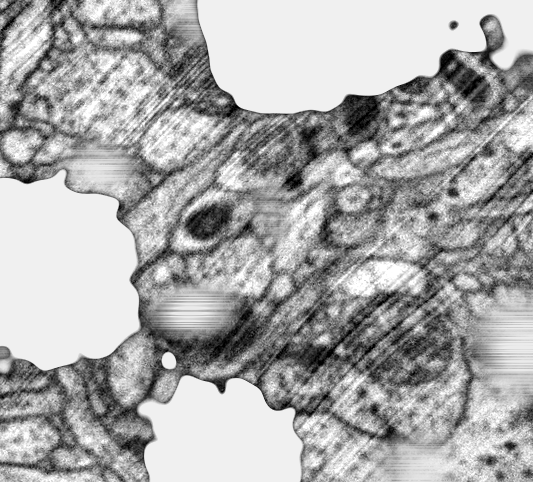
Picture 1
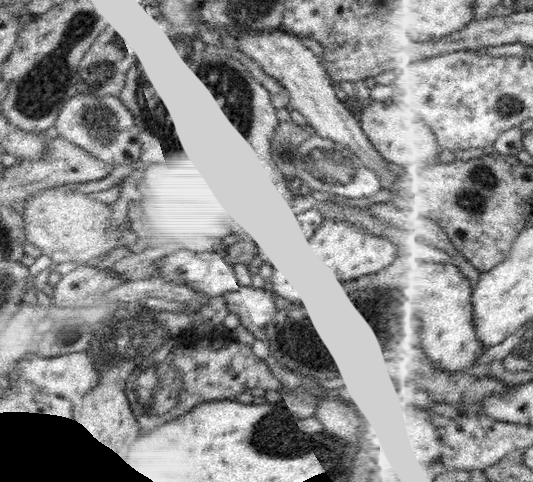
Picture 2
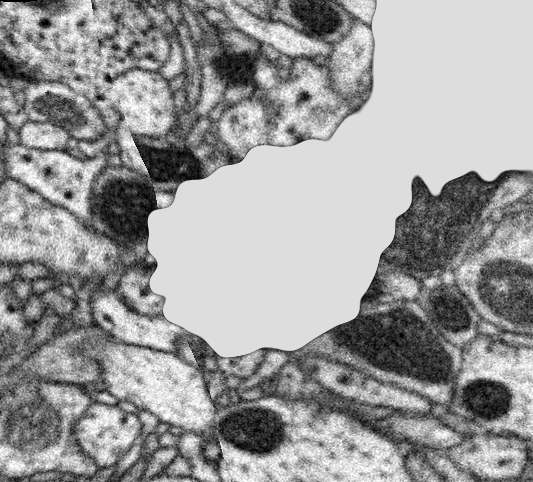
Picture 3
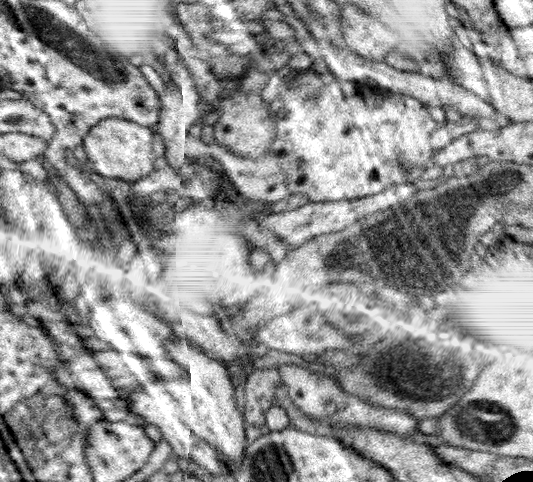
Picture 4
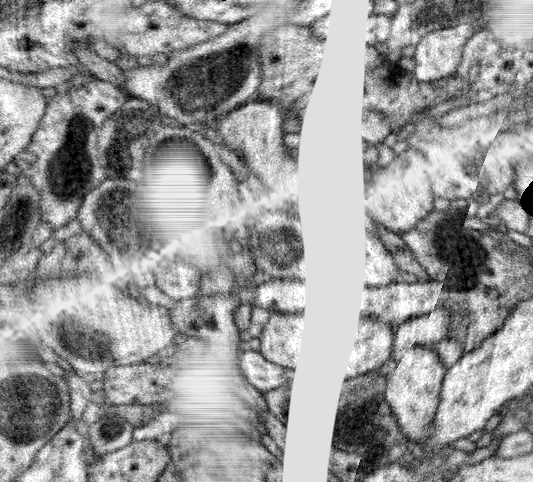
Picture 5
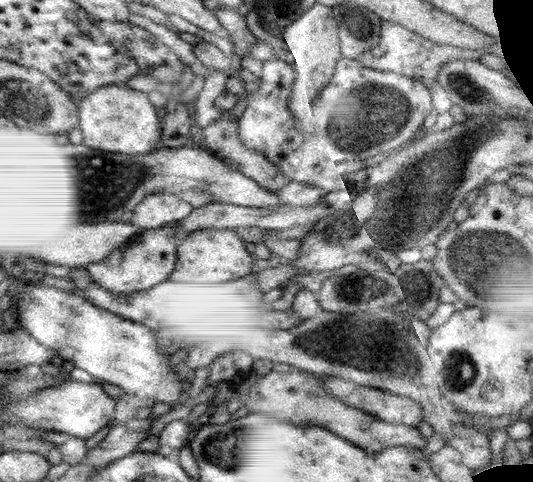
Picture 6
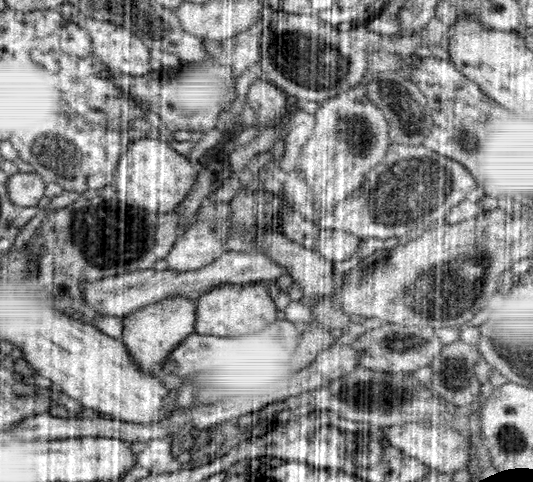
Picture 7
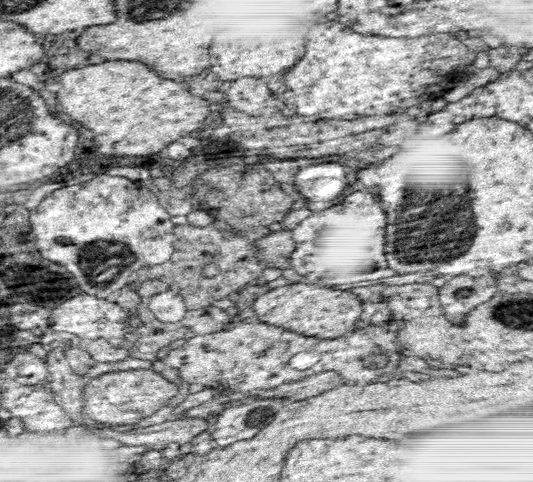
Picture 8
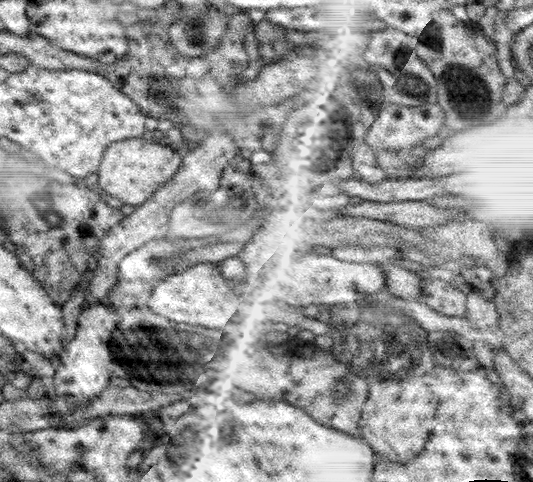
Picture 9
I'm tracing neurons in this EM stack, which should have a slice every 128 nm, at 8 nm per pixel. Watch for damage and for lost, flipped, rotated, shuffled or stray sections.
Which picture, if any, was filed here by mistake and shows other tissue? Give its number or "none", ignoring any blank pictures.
8

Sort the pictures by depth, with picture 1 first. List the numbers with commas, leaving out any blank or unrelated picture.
1, 9, 2, 5, 7, 6, 3, 4

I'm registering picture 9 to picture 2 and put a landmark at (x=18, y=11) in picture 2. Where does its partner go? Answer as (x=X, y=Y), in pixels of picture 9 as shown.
(x=495, y=21)

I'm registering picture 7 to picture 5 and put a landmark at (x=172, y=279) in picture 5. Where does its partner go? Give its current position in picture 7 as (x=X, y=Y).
(x=353, y=239)

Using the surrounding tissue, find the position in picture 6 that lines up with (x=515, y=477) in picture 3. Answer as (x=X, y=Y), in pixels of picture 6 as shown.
(x=482, y=459)

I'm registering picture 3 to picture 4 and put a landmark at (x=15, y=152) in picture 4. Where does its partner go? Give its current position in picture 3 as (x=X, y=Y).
(x=49, y=137)

